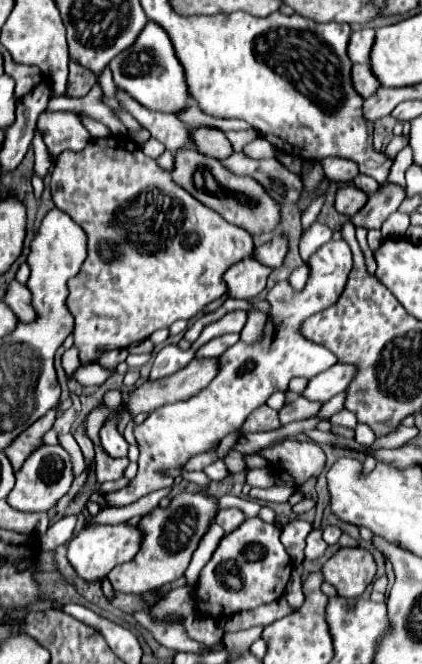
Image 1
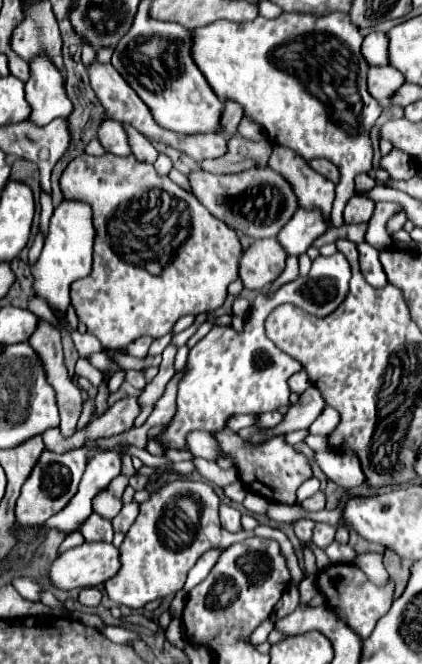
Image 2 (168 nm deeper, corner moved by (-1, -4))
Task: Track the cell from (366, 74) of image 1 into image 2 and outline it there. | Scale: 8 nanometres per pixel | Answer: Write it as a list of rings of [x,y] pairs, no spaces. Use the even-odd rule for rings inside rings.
[[[387,65],[387,67],[371,67],[367,85],[369,85],[369,93],[381,105],[385,105],[401,89],[401,85],[405,85],[405,75],[399,73],[391,65]]]

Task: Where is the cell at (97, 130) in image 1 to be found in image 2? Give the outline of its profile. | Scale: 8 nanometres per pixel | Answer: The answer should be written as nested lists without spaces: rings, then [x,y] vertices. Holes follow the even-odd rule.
[[[41,51],[29,61],[29,69],[31,77],[25,83],[27,101],[33,107],[29,119],[37,125],[47,125],[57,117],[65,119],[73,111],[73,107],[65,93],[63,75],[57,65],[49,61],[49,57]]]

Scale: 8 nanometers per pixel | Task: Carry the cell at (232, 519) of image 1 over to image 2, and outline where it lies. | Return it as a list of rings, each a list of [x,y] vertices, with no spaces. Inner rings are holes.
[[[221,505],[221,507],[219,507],[219,521],[221,521],[221,525],[223,525],[227,531],[231,531],[231,533],[241,531],[239,519],[241,519],[241,513],[239,513],[237,509],[233,509],[233,507],[229,507],[229,505]]]

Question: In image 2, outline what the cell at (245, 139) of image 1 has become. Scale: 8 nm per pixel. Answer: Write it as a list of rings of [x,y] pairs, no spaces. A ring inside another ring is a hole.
[[[235,101],[225,103],[221,114],[221,129],[225,129],[227,137],[233,137],[237,133],[237,125],[239,125],[243,115],[243,109]]]

